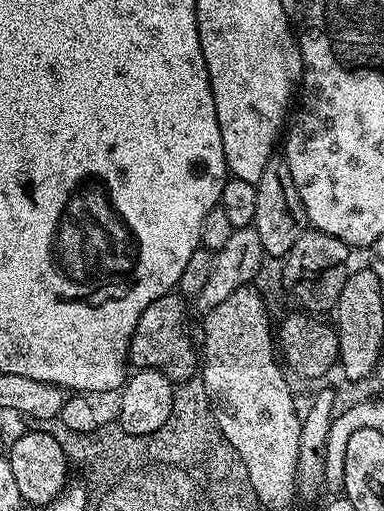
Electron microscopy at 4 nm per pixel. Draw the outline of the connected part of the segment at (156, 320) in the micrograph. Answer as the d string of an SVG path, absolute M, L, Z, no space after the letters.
M169 293L153 300L137 320L133 335L130 337L128 359L136 369L160 369L167 371L176 383L191 380L198 369L198 355L191 341L185 337L184 329L188 319L187 302L181 294Z

